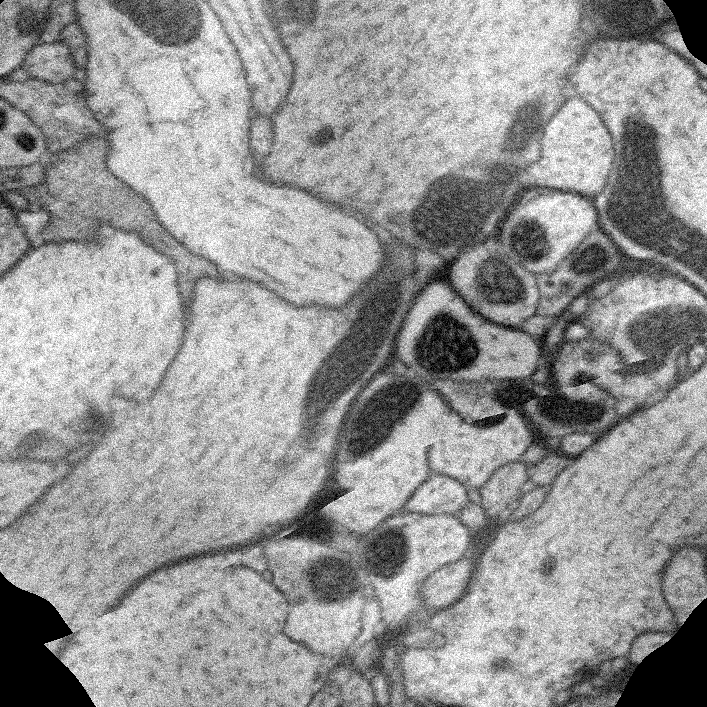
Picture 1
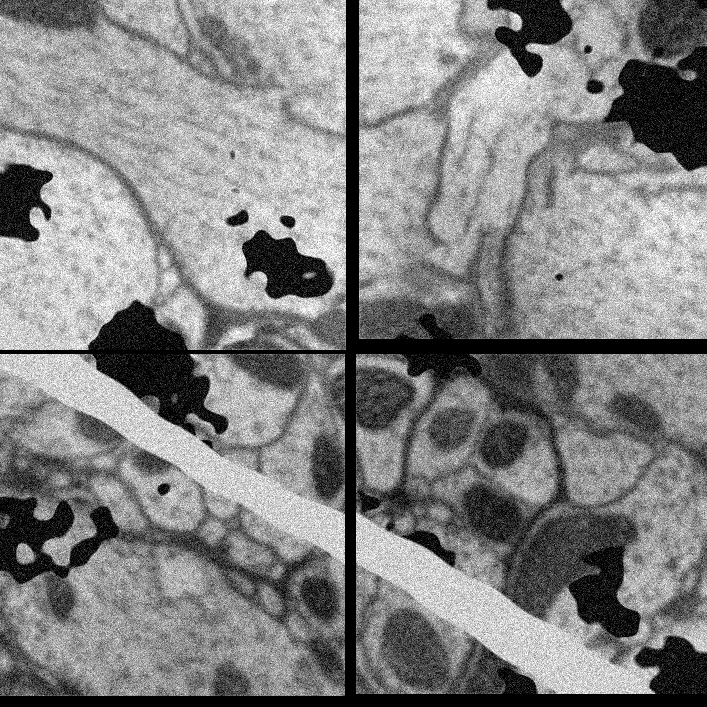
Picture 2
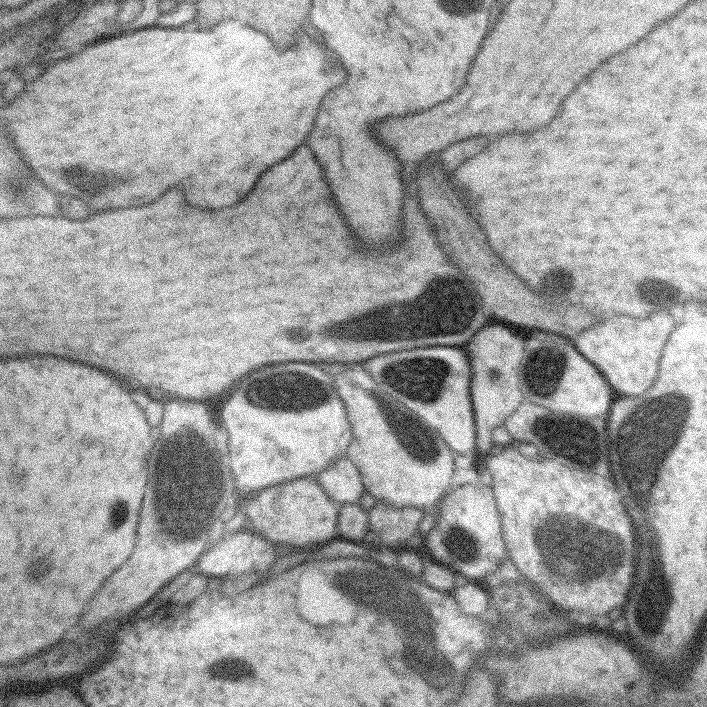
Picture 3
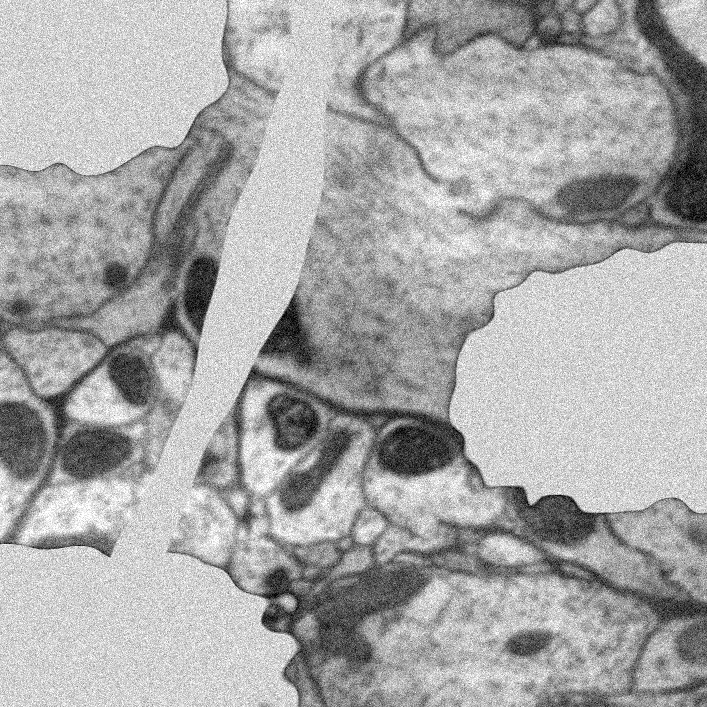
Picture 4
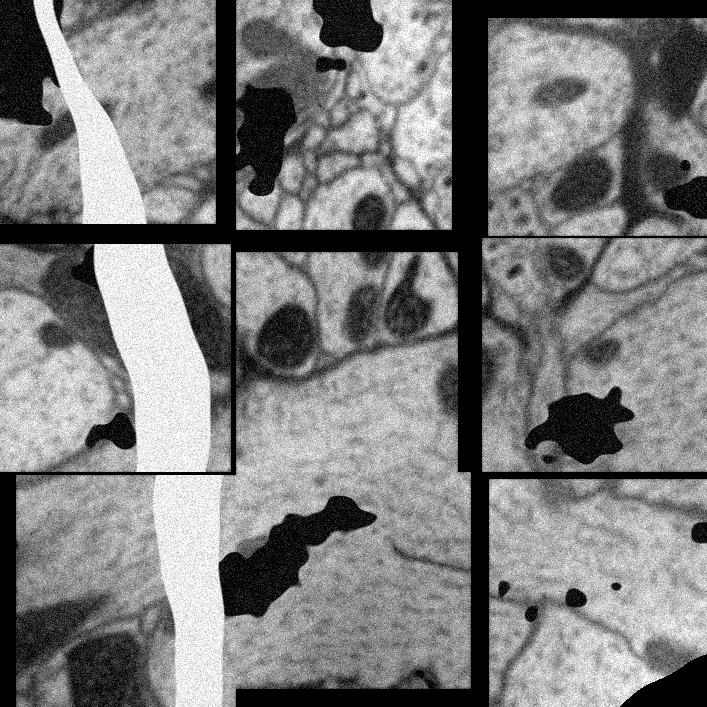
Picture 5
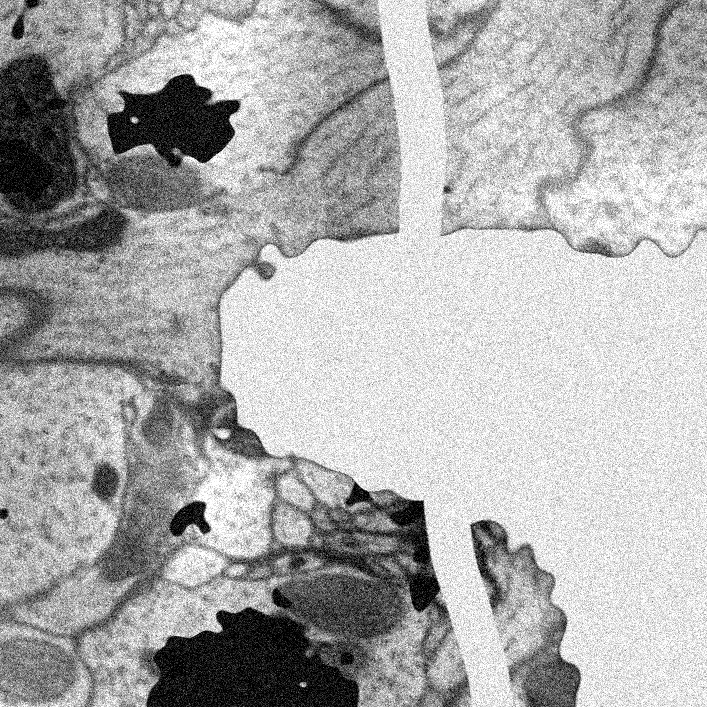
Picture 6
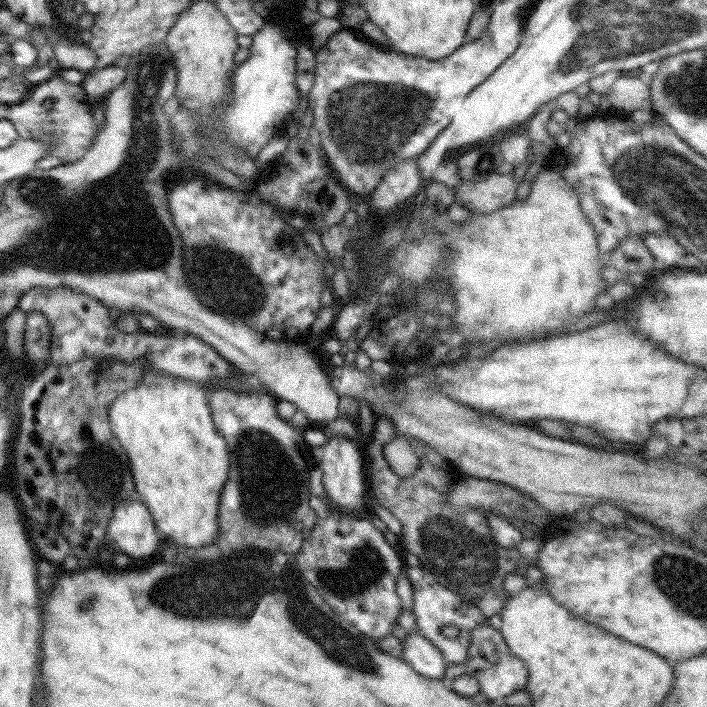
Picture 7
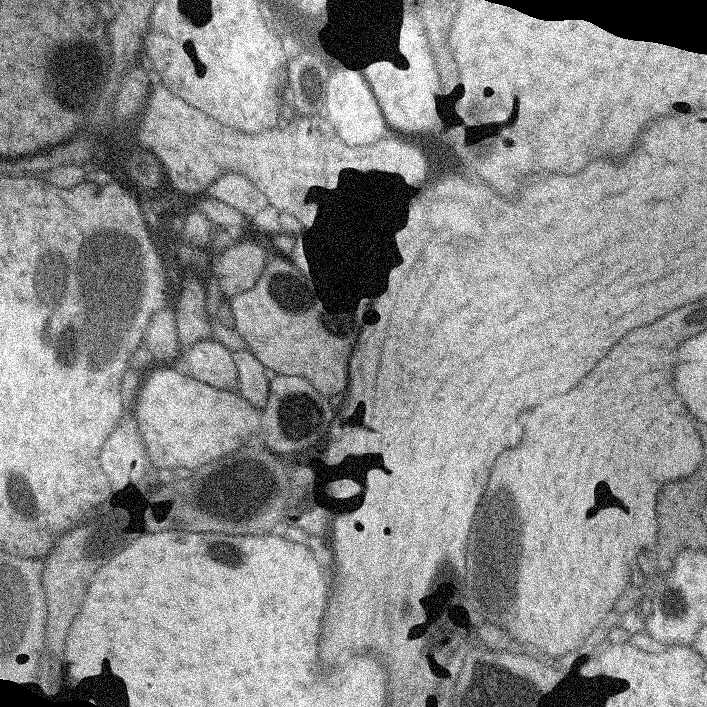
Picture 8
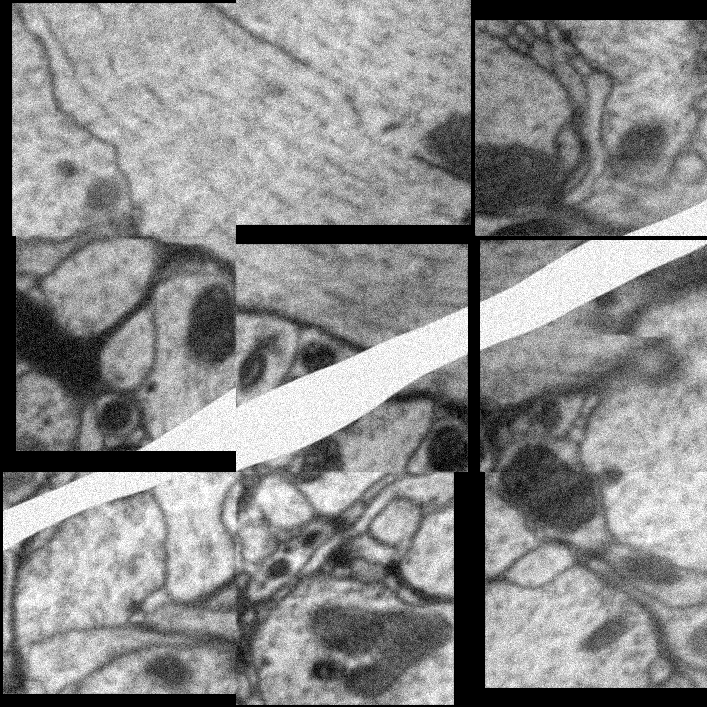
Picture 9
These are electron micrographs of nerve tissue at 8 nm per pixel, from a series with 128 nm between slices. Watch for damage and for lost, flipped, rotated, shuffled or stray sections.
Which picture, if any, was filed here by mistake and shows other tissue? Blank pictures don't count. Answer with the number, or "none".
7

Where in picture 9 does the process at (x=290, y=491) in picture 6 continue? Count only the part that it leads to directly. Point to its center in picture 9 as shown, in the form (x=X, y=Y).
(x=433, y=491)

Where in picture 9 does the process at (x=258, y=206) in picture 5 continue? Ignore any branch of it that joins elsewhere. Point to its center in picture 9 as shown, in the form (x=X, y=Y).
(x=399, y=521)

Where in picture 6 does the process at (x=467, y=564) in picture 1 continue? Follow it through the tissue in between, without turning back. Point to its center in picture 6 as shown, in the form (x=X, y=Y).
(x=192, y=564)

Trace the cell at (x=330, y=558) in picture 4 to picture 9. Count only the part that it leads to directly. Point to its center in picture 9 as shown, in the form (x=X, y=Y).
(x=284, y=506)

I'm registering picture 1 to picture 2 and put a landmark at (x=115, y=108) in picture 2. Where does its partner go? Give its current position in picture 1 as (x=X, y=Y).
(x=95, y=541)

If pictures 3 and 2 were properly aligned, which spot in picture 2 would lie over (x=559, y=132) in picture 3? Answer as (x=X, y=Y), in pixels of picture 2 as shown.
(x=650, y=223)

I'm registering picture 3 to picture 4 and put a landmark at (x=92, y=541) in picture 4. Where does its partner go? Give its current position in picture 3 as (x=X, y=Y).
(x=574, y=527)

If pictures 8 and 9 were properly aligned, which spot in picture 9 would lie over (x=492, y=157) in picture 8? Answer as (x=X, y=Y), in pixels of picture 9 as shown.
(x=126, y=213)

